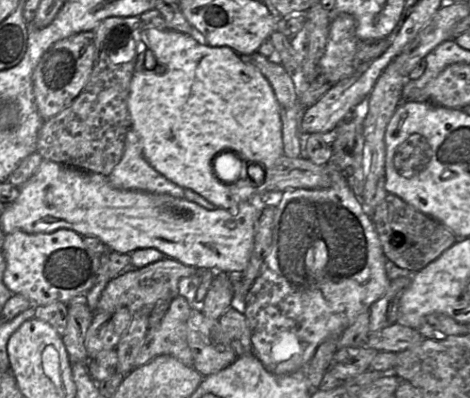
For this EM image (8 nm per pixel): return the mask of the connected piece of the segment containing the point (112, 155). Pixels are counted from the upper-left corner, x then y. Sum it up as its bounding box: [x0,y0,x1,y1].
[37,16,144,176]

